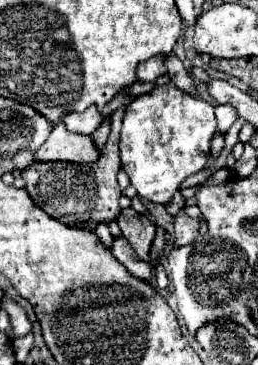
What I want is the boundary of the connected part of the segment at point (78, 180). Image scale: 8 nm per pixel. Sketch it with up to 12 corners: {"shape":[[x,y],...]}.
{"shape":[[119,131],[91,165],[33,163],[27,193],[47,215],[95,229],[119,215]]}

